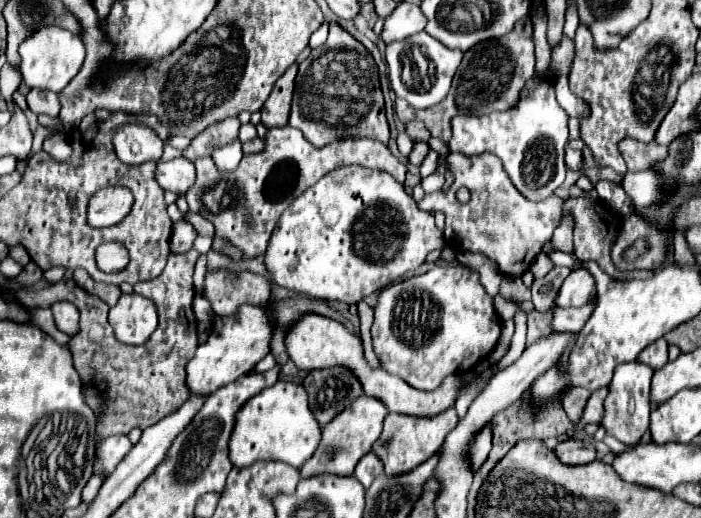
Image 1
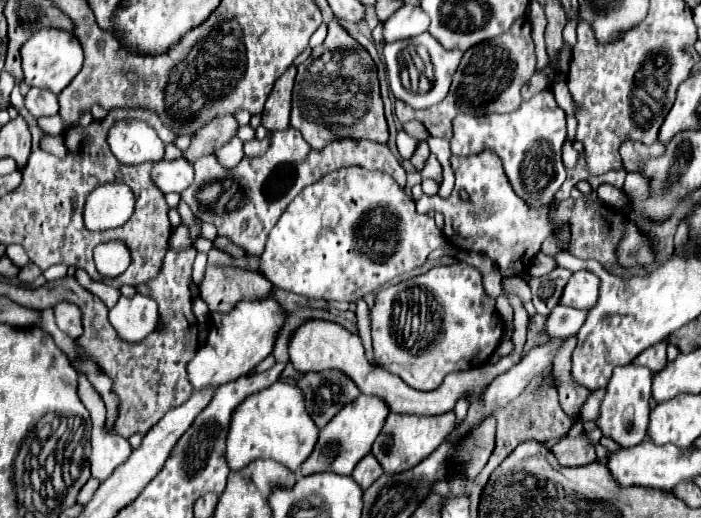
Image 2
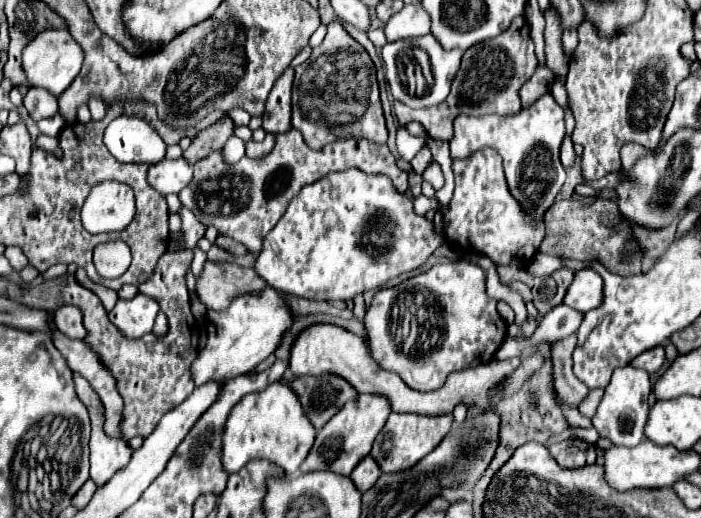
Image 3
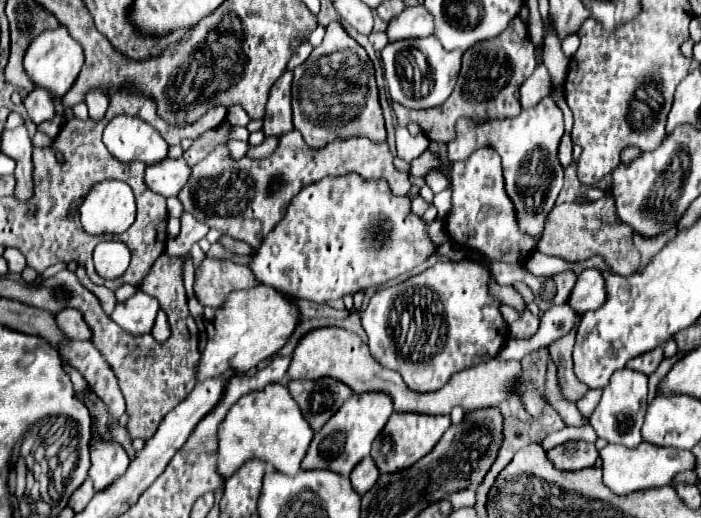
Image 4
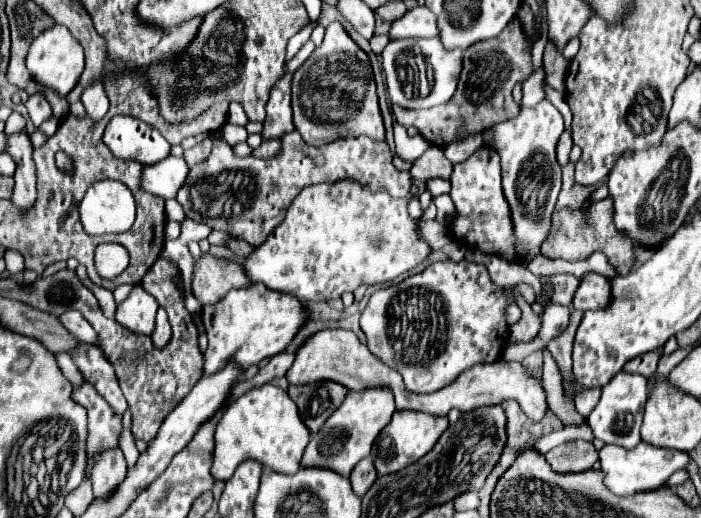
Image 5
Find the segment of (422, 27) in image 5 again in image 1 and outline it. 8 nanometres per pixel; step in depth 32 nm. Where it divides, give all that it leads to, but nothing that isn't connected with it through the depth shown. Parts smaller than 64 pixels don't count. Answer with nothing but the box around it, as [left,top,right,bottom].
[380,2,424,44]

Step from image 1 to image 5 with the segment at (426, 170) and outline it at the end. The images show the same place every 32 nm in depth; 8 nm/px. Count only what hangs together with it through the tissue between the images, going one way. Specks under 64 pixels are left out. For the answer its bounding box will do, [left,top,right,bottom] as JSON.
[426,178,450,196]

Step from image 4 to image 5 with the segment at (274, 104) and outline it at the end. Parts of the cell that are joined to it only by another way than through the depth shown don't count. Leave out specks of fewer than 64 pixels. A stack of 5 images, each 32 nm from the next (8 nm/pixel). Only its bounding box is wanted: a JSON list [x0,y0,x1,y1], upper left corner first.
[262,72,294,140]

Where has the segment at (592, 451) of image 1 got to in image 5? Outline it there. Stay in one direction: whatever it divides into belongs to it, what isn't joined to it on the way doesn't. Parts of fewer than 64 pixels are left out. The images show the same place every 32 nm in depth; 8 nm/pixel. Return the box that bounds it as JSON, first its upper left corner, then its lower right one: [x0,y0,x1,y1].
[546,440,598,472]

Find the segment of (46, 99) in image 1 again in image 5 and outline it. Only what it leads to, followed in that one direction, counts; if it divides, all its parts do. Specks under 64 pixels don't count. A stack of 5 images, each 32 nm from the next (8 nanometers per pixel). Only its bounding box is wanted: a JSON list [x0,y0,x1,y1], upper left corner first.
[26,92,52,126]

